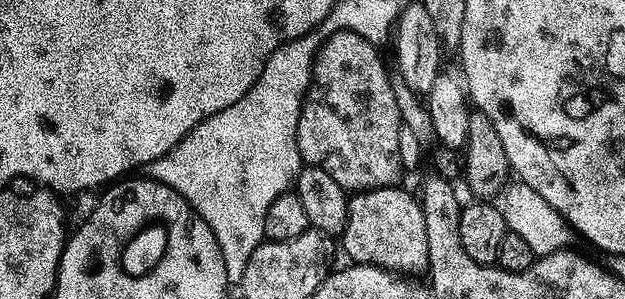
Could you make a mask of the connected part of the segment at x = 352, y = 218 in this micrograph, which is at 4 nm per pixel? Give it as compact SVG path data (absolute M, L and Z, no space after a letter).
M402 186L372 188L349 197L348 222L340 243L355 265L368 264L385 268L395 274L425 273L428 262L428 230L424 230L421 203L414 200Z

